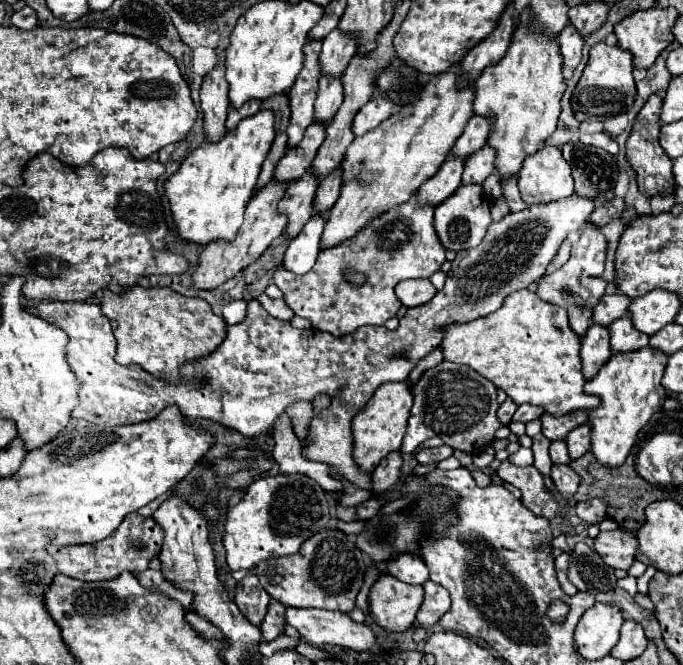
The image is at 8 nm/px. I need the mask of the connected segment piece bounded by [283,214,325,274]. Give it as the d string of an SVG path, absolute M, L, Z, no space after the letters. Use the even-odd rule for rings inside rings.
M313 214L311 220L303 226L301 234L291 240L291 244L287 246L287 252L283 256L283 266L293 272L293 274L307 274L319 254L319 240L321 240L321 232L325 226L325 216L321 214Z

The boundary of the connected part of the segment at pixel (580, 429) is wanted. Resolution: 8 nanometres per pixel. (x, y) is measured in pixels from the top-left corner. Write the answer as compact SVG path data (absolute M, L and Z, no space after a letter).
M583 424L583 426L577 426L575 430L571 430L565 438L567 442L567 448L569 448L569 458L571 460L577 460L581 458L587 450L589 450L589 426Z

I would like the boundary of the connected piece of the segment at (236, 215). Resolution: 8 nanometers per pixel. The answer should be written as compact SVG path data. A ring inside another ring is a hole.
M251 100L243 104L243 108L239 110L229 108L227 116L229 134L225 134L217 144L205 142L165 182L165 196L169 198L173 224L181 240L201 246L215 240L225 240L225 242L235 240L237 230L243 224L245 206L253 196L261 164L267 158L267 152L275 138L273 116L267 110L259 112L259 106L261 106L259 100Z

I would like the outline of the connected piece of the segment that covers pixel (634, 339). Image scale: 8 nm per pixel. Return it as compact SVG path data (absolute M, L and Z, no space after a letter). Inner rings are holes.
M629 316L615 320L615 324L611 324L611 328L609 328L609 334L611 334L611 352L613 354L635 352L649 344L647 336L643 336L641 332L635 332Z

